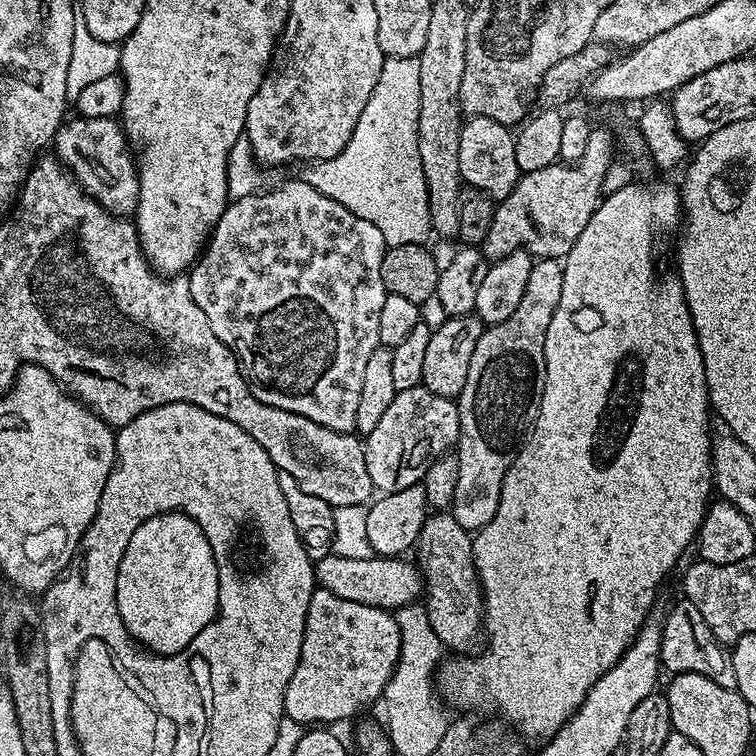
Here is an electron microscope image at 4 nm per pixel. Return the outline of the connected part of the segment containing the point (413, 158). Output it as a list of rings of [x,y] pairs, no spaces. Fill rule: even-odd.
[[[389,56],[382,66],[382,74],[378,74],[378,83],[370,93],[370,102],[366,102],[366,110],[358,118],[354,126],[354,134],[334,158],[318,160],[307,165],[302,178],[314,190],[326,194],[326,198],[334,198],[350,214],[358,214],[358,218],[366,218],[382,234],[388,248],[394,246],[410,246],[424,244],[432,232],[430,222],[430,206],[426,190],[426,174],[422,174],[422,157],[418,154],[418,81],[420,65],[417,57],[398,58]]]

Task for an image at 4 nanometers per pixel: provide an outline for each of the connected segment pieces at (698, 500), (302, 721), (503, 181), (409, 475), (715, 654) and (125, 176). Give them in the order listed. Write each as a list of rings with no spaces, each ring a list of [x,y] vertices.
[[[633,182],[622,186],[601,199],[590,222],[586,222],[586,230],[578,234],[578,242],[574,242],[567,256],[563,257],[562,298],[558,298],[558,310],[554,310],[550,326],[546,330],[546,374],[540,395],[540,408],[536,411],[531,431],[521,443],[510,470],[506,470],[494,518],[490,518],[488,525],[475,533],[472,542],[476,572],[480,575],[480,587],[484,590],[482,632],[486,640],[488,636],[488,645],[463,658],[445,659],[436,669],[434,683],[445,705],[452,707],[453,704],[454,707],[461,708],[464,711],[461,713],[464,714],[472,714],[468,713],[472,711],[495,714],[524,738],[529,736],[532,740],[540,740],[539,742],[551,740],[556,731],[582,706],[590,686],[594,686],[594,682],[598,682],[598,678],[602,678],[602,674],[606,674],[606,670],[610,670],[610,666],[614,666],[614,662],[622,658],[622,654],[632,645],[641,626],[652,613],[657,603],[656,595],[660,592],[660,583],[671,574],[680,555],[691,544],[693,547],[700,531],[700,523],[708,511],[708,495],[713,495],[714,492],[712,436],[710,424],[709,428],[707,424],[710,401],[702,350],[698,346],[694,322],[690,318],[679,275],[671,274],[665,280],[659,280],[656,268],[652,265],[652,239],[656,236],[656,228],[675,229],[681,212],[680,193],[675,183],[648,185]]]
[[[317,587],[306,610],[298,666],[294,666],[294,674],[286,686],[285,717],[301,726],[332,726],[335,720],[344,720],[375,700],[377,703],[384,695],[384,687],[394,674],[399,657],[400,631],[391,611],[362,606],[362,602],[346,602],[346,598],[338,598],[338,594],[330,594],[330,590]]]
[[[469,116],[462,126],[462,138],[458,138],[458,170],[460,179],[469,189],[477,188],[493,201],[499,202],[514,190],[521,178],[518,157],[514,155],[516,138],[509,125],[498,122],[494,118]]]
[[[423,386],[411,388],[410,390],[402,390],[397,392],[394,402],[390,402],[390,407],[387,408],[386,414],[382,414],[382,419],[378,421],[378,426],[374,426],[374,430],[363,441],[364,457],[366,458],[366,470],[370,470],[370,482],[373,489],[377,493],[387,494],[389,492],[397,492],[398,490],[406,490],[406,486],[414,486],[423,481],[426,470],[430,467],[438,457],[445,455],[449,450],[457,447],[460,438],[460,409],[456,400],[450,398],[442,398],[438,394],[434,394],[430,390],[426,390]]]
[[[686,598],[681,599],[681,604],[676,604],[667,609],[662,632],[662,646],[660,647],[660,663],[669,673],[689,672],[702,674],[718,686],[735,688],[734,666],[732,657],[726,651],[725,645],[716,639],[716,635],[706,626],[706,618],[702,618],[702,610],[694,606]]]
[[[79,114],[65,119],[58,131],[54,141],[55,159],[59,160],[68,173],[75,178],[76,183],[84,189],[84,193],[92,196],[103,206],[110,214],[115,216],[131,217],[138,206],[138,182],[140,174],[137,161],[134,159],[134,152],[130,147],[130,141],[124,134],[121,121],[116,118],[86,118]]]

